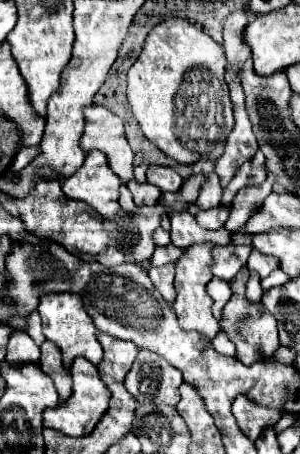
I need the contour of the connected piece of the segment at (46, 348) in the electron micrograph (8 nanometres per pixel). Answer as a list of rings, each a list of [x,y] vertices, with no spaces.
[[[45,341],[41,345],[39,367],[53,379],[61,401],[65,401],[71,395],[71,375],[63,367],[63,363],[61,363],[61,351],[59,351],[59,347],[55,343]]]

